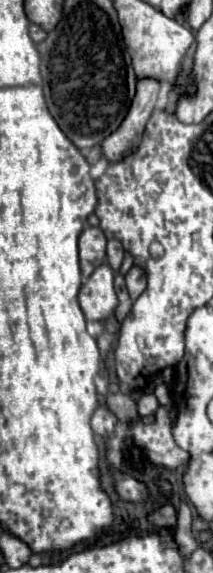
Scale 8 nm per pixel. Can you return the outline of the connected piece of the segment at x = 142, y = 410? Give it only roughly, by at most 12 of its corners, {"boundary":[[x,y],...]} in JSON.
{"boundary":[[140,395],[138,413],[152,415],[160,407],[154,395]]}

